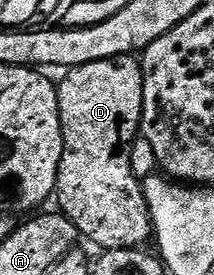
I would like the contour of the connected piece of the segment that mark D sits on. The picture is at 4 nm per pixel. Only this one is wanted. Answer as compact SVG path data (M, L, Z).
M111 58L72 66L58 88L60 105L67 109L60 115L64 125L66 161L58 165L61 189L66 198L58 206L60 212L74 223L76 232L93 239L101 249L140 248L153 235L150 209L144 197L142 182L133 171L132 143L138 140L140 132L143 83L135 65L127 65L124 69L119 69L119 65L118 58Z

